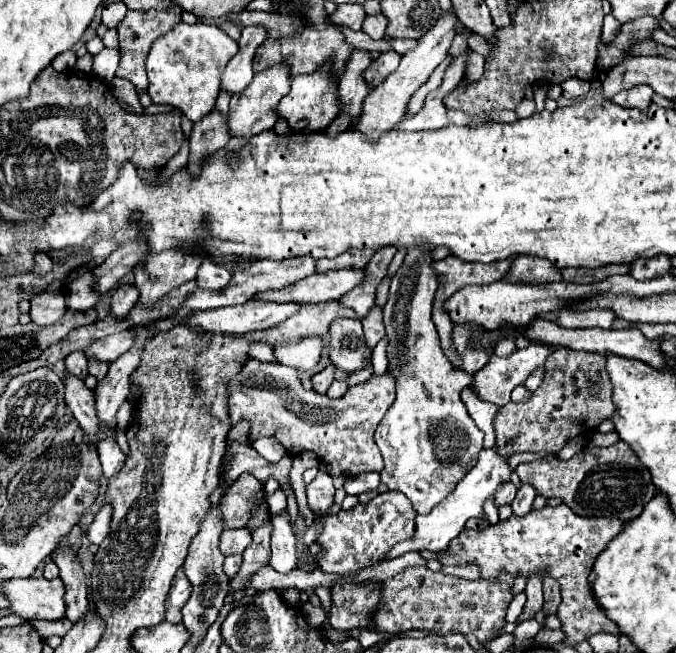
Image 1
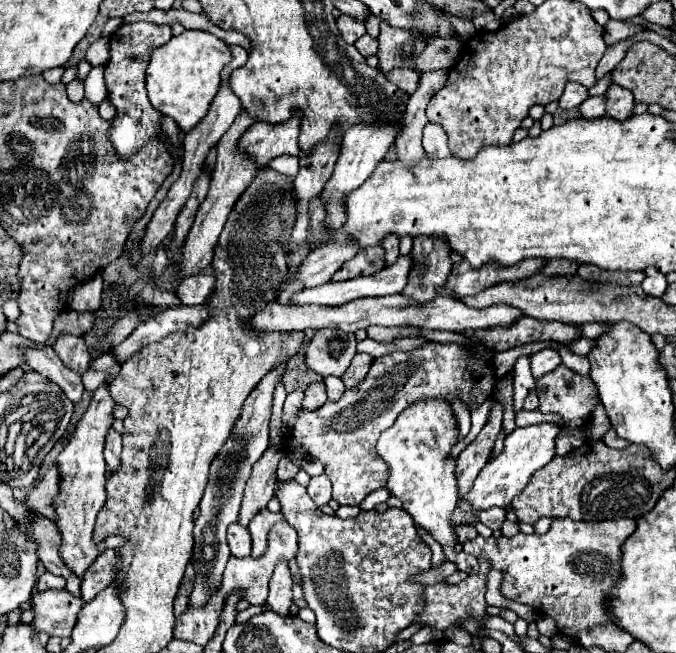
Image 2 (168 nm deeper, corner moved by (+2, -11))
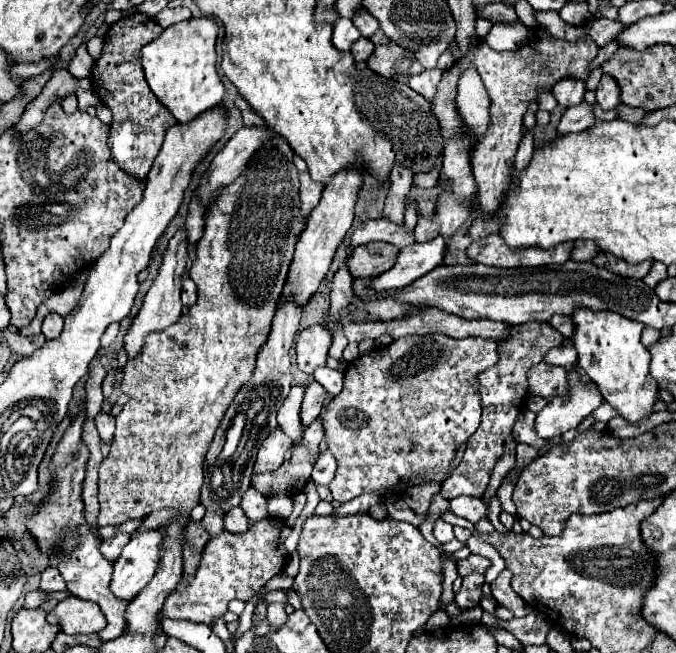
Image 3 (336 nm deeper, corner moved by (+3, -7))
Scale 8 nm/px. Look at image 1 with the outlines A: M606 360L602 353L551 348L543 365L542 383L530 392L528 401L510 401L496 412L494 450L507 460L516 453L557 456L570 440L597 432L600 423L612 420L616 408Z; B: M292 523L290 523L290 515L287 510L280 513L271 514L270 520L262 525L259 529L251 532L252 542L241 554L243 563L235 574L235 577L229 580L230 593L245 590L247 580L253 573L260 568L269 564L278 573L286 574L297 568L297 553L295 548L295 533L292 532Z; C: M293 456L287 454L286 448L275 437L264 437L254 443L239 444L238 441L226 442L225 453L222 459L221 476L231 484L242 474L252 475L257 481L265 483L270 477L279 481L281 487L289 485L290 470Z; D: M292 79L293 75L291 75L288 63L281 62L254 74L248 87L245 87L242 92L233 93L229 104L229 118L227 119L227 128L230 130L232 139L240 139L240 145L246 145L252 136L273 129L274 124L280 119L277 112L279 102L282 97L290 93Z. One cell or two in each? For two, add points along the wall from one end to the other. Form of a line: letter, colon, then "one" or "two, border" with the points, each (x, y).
A: one
B: two, border (270, 520), (269, 542), (269, 563)
C: two, border (251, 444), (260, 455), (271, 463), (275, 463), (287, 454)
D: one

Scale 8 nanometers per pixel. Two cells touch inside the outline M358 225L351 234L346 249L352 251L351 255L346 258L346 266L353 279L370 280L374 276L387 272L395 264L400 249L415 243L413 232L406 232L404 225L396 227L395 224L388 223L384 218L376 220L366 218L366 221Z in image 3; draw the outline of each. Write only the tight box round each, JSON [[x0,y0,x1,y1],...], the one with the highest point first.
[[347,218,415,251],[346,242,400,280]]

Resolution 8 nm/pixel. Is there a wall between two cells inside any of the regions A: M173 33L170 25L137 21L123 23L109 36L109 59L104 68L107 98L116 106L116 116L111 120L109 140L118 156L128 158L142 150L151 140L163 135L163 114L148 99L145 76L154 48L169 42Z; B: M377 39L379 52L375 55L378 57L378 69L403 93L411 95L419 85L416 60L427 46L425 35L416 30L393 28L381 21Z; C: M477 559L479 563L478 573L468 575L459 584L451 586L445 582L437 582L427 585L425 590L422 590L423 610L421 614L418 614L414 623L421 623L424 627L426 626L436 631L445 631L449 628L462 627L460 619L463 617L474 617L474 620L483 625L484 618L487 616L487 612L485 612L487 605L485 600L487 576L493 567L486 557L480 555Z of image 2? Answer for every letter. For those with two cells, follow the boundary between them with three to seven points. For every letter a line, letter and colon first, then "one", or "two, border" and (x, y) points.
A: one
B: two, border (415, 70), (407, 67), (396, 67), (385, 73)
C: one

